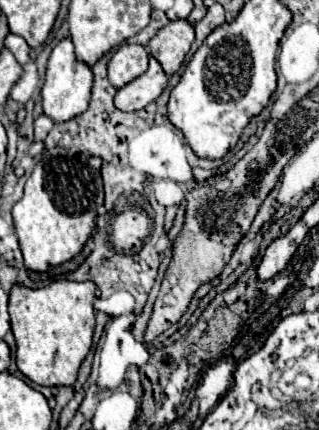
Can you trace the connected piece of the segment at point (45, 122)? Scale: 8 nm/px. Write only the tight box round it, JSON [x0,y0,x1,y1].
[34,114,54,142]

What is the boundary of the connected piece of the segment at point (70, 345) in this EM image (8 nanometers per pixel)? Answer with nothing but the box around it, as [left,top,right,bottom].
[8,280,96,386]

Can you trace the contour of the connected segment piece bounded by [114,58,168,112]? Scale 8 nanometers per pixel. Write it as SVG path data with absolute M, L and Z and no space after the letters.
M150 58L150 68L142 76L138 76L138 80L132 80L130 84L126 84L126 88L120 88L116 92L114 104L124 112L142 110L162 94L166 84L168 76L164 74L160 62L156 58Z

